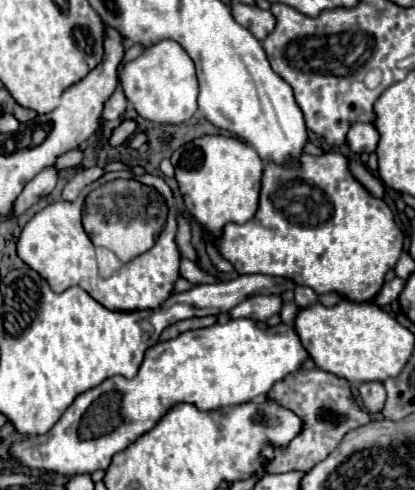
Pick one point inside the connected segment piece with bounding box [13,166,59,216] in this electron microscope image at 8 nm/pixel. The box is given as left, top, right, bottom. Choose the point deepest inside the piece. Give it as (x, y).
(44, 182)

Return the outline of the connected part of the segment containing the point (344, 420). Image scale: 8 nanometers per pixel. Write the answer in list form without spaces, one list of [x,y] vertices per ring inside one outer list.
[[[319,368],[299,370],[299,372],[289,374],[287,378],[277,382],[269,390],[267,398],[279,402],[285,408],[291,408],[305,422],[303,432],[287,448],[275,450],[273,462],[267,462],[267,466],[265,466],[269,474],[283,474],[283,472],[291,472],[291,470],[307,472],[309,468],[313,468],[315,464],[325,460],[329,456],[329,452],[333,452],[333,448],[337,448],[337,444],[349,430],[355,430],[369,422],[369,414],[363,412],[351,398],[349,382],[343,378],[337,378],[335,374],[319,370]]]

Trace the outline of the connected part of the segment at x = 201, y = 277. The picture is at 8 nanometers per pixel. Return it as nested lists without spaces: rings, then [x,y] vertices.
[[[181,258],[180,276],[195,284],[213,284],[221,281],[218,276],[200,270],[194,262],[187,258]]]

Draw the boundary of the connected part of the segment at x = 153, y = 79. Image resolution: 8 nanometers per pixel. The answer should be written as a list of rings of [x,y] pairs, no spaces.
[[[163,40],[147,48],[133,62],[127,62],[121,72],[121,86],[137,114],[157,124],[181,124],[197,110],[199,84],[195,76],[195,64],[175,40]]]

